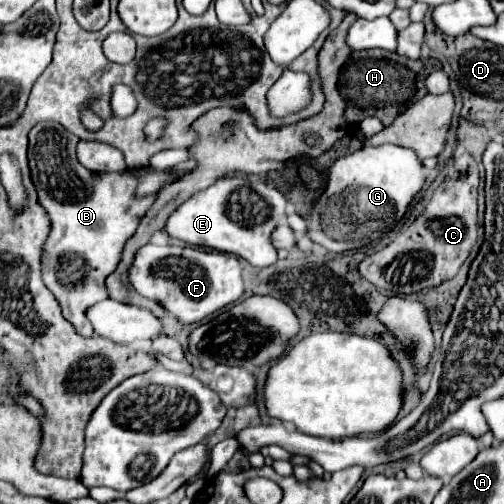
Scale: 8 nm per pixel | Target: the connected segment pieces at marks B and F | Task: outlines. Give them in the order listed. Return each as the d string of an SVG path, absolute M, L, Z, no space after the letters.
M40 123L32 129L30 165L32 165L32 181L38 189L38 201L48 211L50 221L52 221L52 231L50 231L50 237L46 241L44 255L42 255L44 283L62 305L64 317L76 327L80 335L90 337L94 331L86 317L86 311L98 301L108 299L104 281L118 267L126 241L136 233L142 217L154 205L160 191L146 197L134 197L136 183L140 181L140 175L144 175L142 169L124 171L124 173L94 173L94 171L84 169L76 159L78 141L80 139L76 135L70 135L58 123Z
M144 245L130 269L130 283L142 297L158 301L182 323L202 321L214 311L236 303L244 293L240 259L236 255L192 245Z

